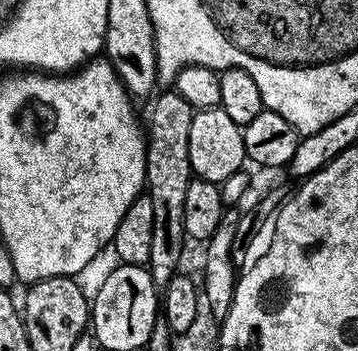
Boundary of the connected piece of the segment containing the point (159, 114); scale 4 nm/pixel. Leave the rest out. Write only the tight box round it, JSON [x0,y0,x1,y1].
[145,90,194,289]

